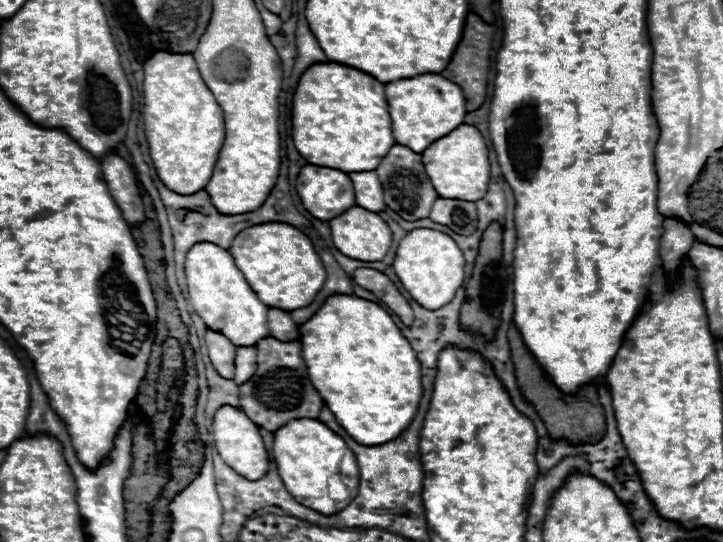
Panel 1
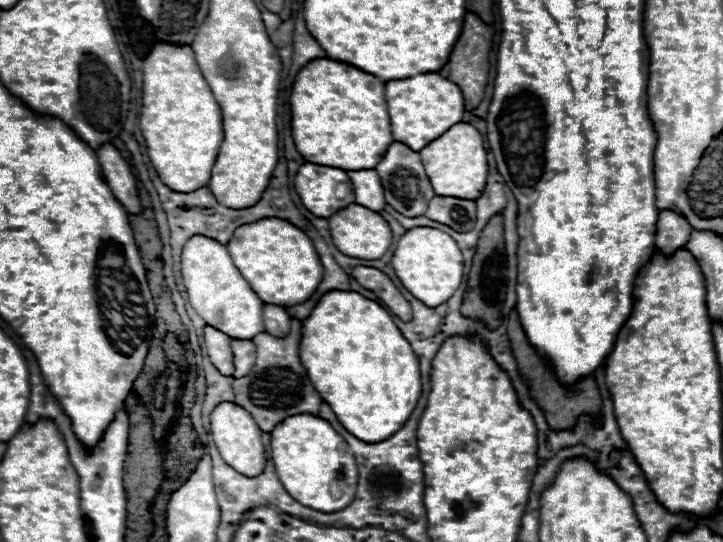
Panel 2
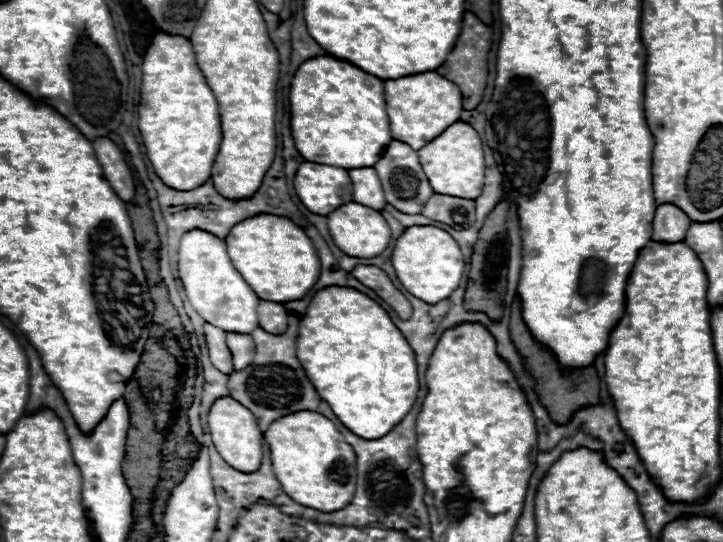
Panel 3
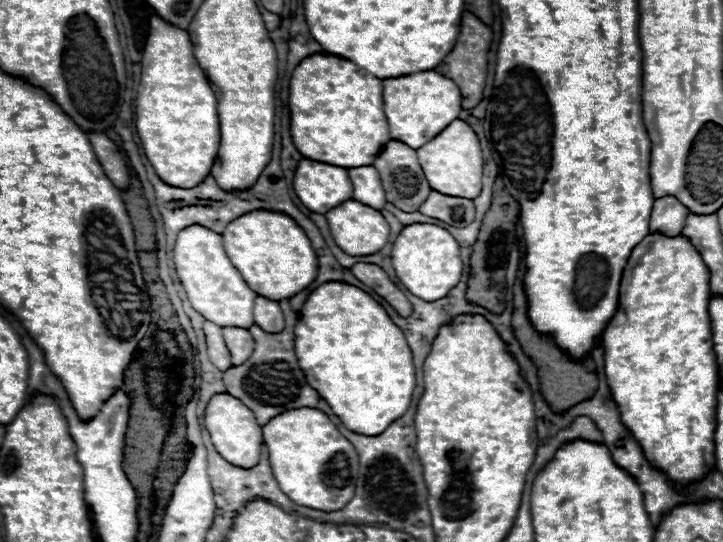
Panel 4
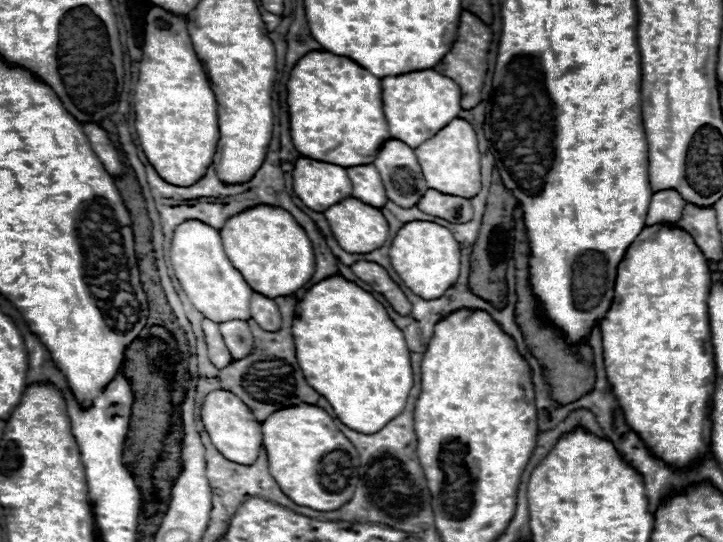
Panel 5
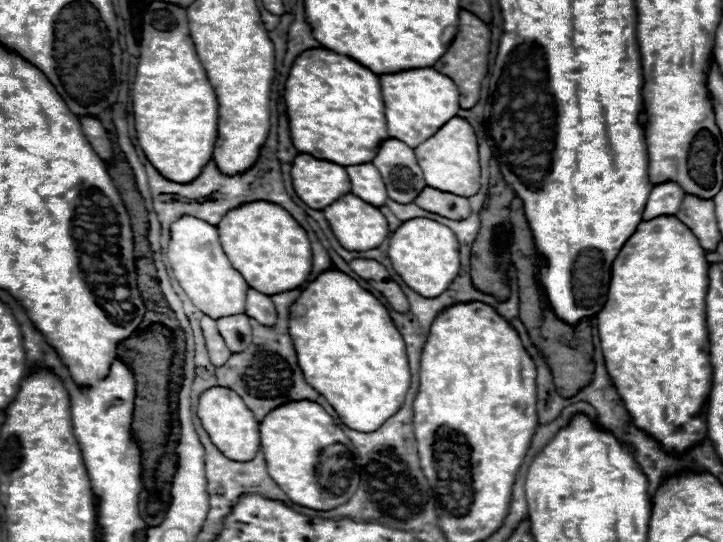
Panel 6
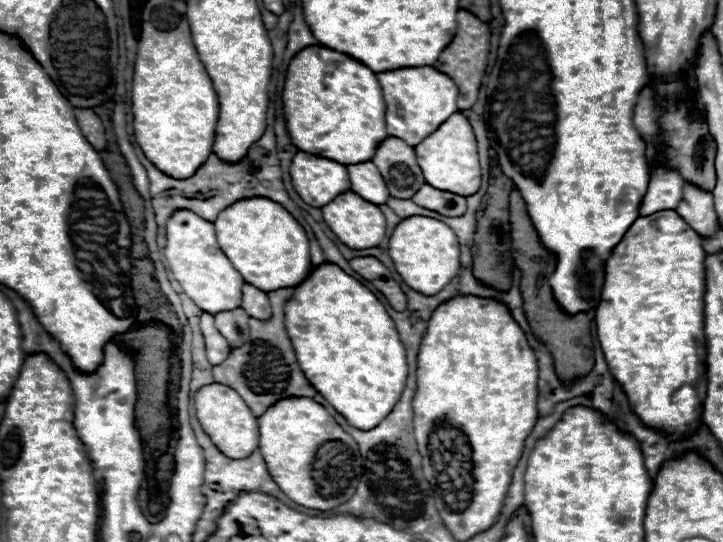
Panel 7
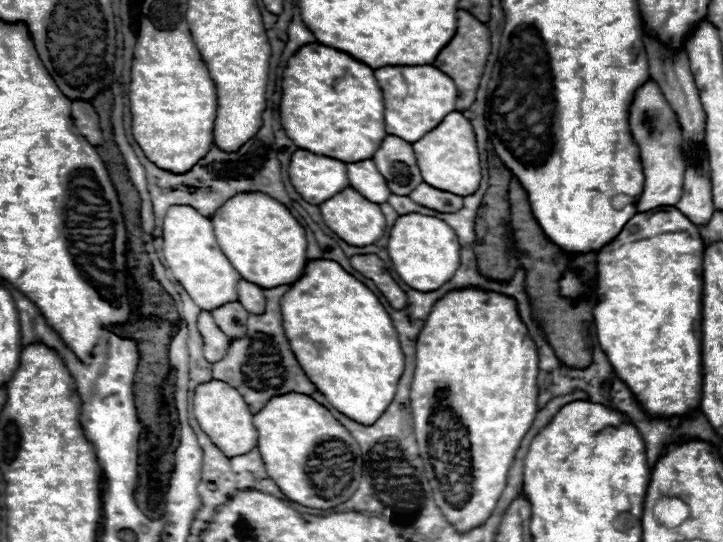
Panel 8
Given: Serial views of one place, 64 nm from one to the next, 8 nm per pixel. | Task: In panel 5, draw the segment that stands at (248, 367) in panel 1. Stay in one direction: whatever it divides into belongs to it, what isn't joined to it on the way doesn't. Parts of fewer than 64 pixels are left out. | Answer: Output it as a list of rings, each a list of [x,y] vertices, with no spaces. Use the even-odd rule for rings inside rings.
[[[228,320],[218,324],[218,328],[234,360],[240,356],[248,356],[248,352],[252,352],[252,332],[246,320]]]

